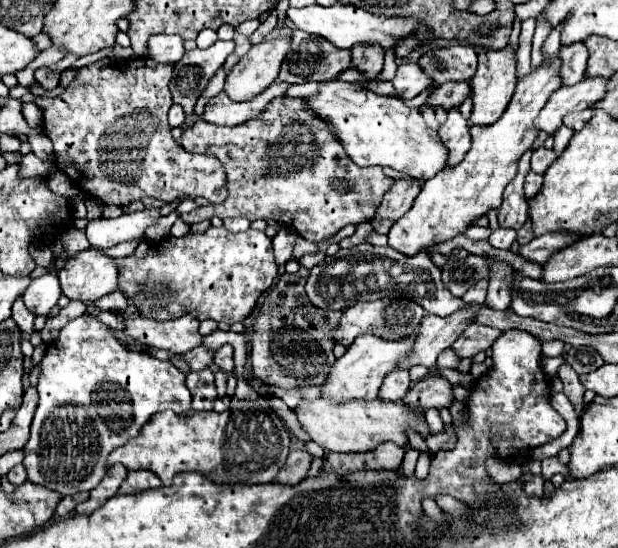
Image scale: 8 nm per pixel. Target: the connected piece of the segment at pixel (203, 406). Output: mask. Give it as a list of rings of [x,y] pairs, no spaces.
[[[210,369],[188,373],[186,385],[192,393],[192,409],[196,411],[214,409],[214,401],[218,399],[218,395],[216,395],[216,385],[214,385],[214,373]]]

